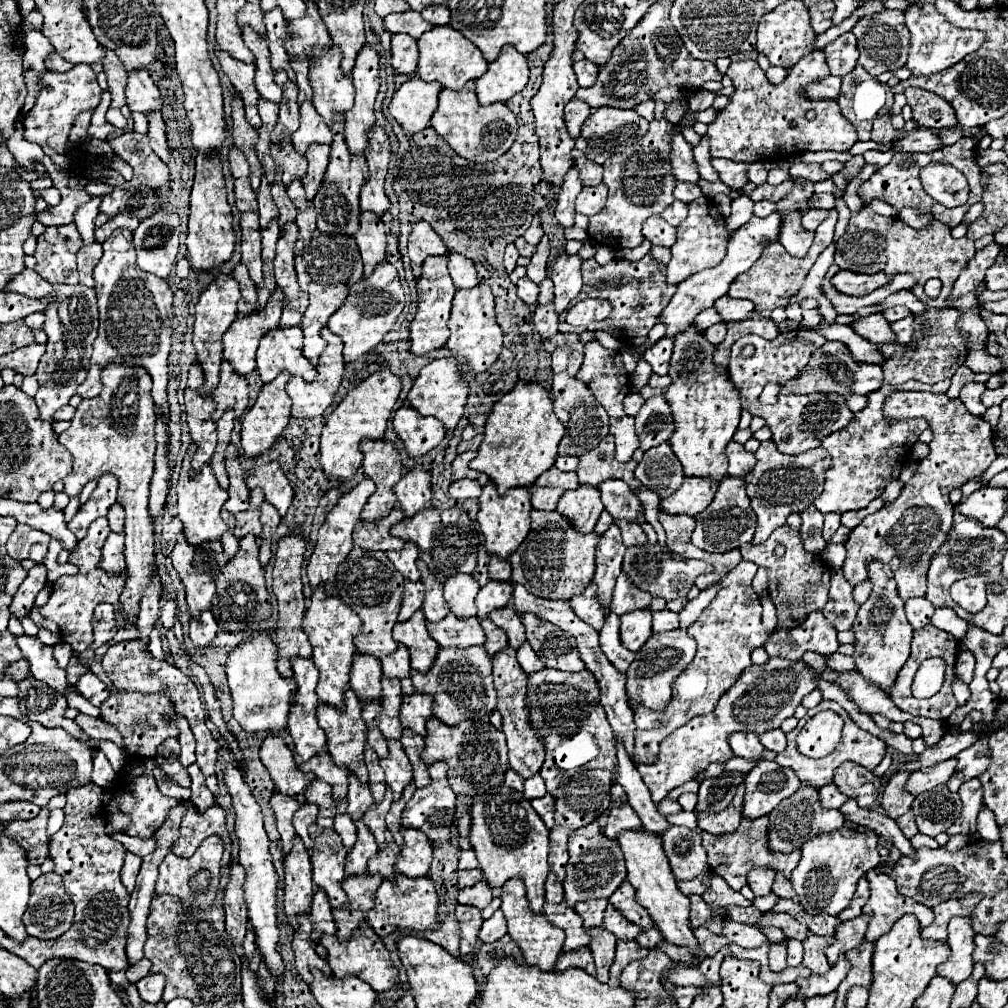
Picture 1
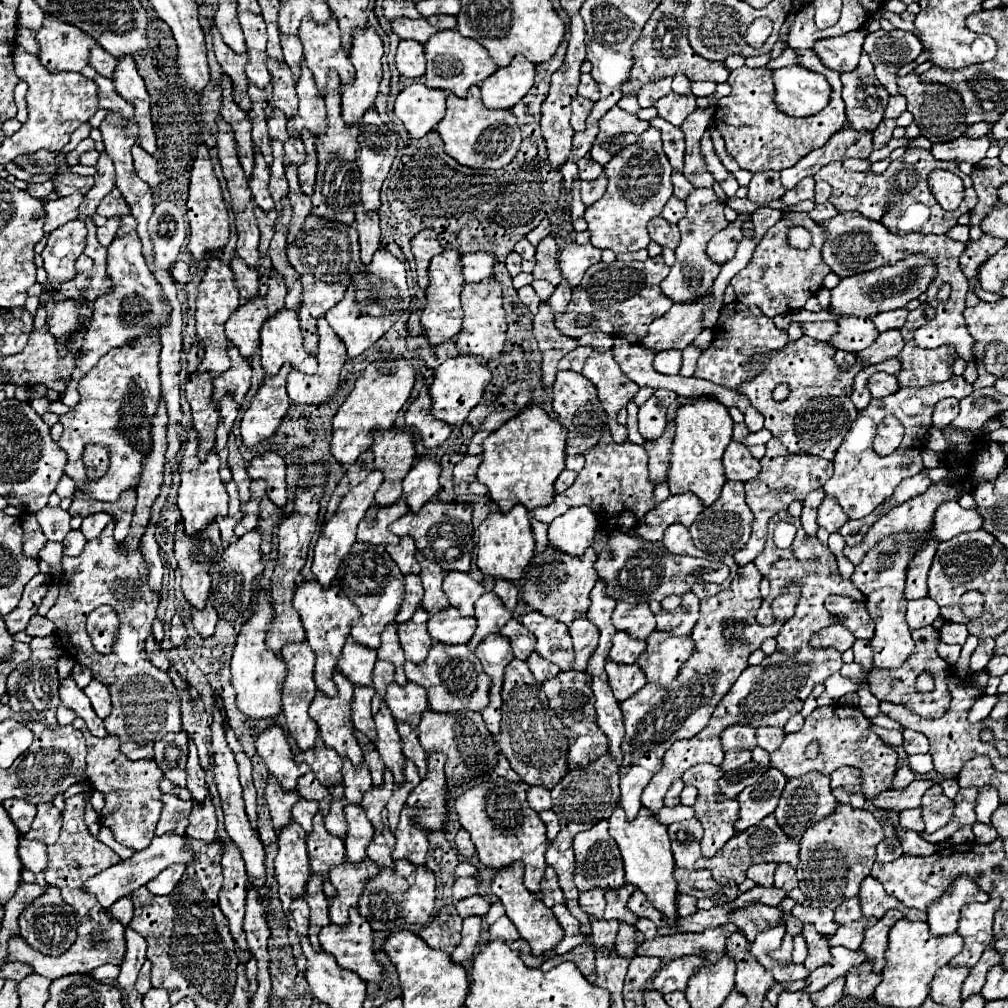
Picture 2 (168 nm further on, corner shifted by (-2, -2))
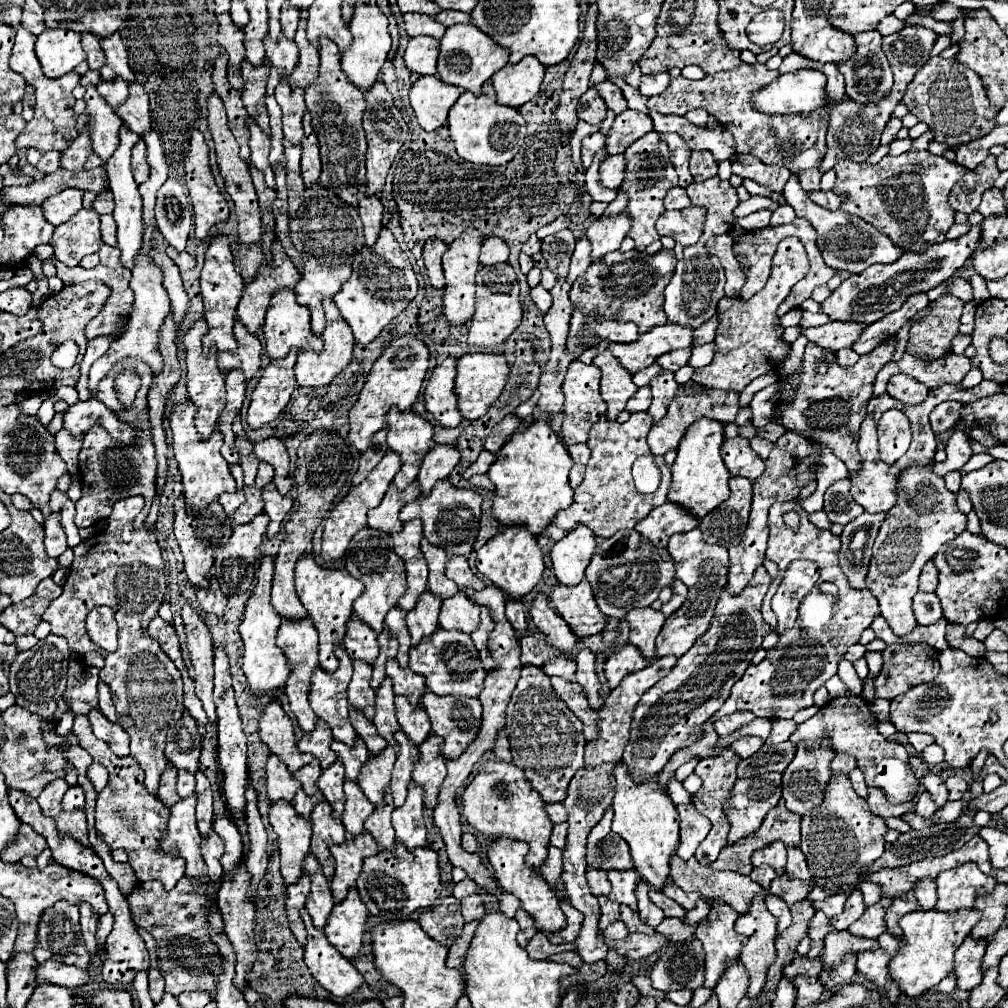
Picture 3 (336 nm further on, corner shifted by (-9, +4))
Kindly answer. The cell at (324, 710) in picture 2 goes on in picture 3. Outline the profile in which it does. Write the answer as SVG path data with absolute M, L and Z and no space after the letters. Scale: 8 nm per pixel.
M343 647L335 649L339 659L339 669L329 675L323 669L315 671L311 679L309 703L315 715L331 727L333 739L345 745L353 745L357 733L349 721L349 701L347 701L347 681L351 681L353 661Z

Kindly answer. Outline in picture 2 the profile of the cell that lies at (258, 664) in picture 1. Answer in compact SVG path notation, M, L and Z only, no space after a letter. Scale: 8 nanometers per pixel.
M260 591L252 617L242 625L236 637L232 665L230 665L232 667L232 687L238 693L236 697L238 709L252 719L276 717L282 709L282 683L286 679L286 667L284 667L284 661L266 647L266 629L270 625L270 619L272 619L270 597L266 591Z

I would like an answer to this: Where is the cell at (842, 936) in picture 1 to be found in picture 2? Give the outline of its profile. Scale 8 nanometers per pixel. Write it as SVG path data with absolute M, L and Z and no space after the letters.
M862 917L860 921L856 923L850 923L850 925L842 925L838 927L838 931L834 933L834 937L828 939L828 945L834 947L834 945L842 945L846 949L860 949L862 941L864 941L864 931L874 925L874 917Z

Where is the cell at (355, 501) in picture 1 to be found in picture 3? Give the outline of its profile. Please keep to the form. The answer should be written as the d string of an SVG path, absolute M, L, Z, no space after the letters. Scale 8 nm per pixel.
M387 451L387 455L385 455L385 457L379 461L379 465L367 475L367 479L365 479L361 485L353 487L353 489L343 497L343 501L331 511L331 515L329 515L327 523L325 523L325 531L323 531L323 549L321 549L321 559L323 559L323 563L331 565L331 563L335 563L337 559L341 559L341 557L345 555L345 551L347 551L347 547L349 547L353 535L355 535L357 531L361 531L363 527L367 527L367 511L373 509L373 507L377 507L377 505L381 503L381 499L383 499L385 491L389 489L389 485L391 485L395 473L399 471L399 467L401 467L399 455L395 455L393 451Z

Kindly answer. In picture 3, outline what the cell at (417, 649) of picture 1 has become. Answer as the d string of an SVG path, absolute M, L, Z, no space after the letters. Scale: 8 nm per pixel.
M425 591L415 609L407 613L407 627L409 627L409 635L411 635L411 645L419 645L421 641L429 639L437 625L437 615L439 615L439 607L441 607L441 599L437 595L433 595L431 591Z

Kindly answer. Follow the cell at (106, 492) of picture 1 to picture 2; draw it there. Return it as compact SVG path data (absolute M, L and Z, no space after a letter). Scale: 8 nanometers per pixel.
M96 513L96 515L90 515L90 517L86 517L86 519L82 521L80 531L84 533L86 539L94 539L94 537L98 537L100 531L106 527L108 519L112 519L112 515L108 515L108 513Z

